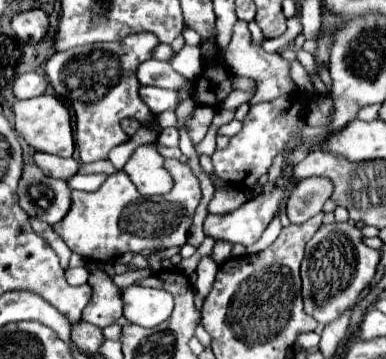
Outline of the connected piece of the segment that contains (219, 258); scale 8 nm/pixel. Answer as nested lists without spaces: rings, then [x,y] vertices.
[[[216,242],[216,244],[214,244],[212,258],[214,258],[218,264],[224,264],[230,256],[232,256],[232,244],[230,244],[230,242]]]

